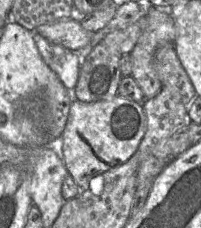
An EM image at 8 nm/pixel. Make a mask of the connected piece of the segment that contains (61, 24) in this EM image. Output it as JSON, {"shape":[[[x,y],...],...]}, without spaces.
{"shape":[[[76,19],[59,20],[38,26],[35,30],[52,45],[68,50],[79,50],[88,46],[95,32],[85,30]]]}

